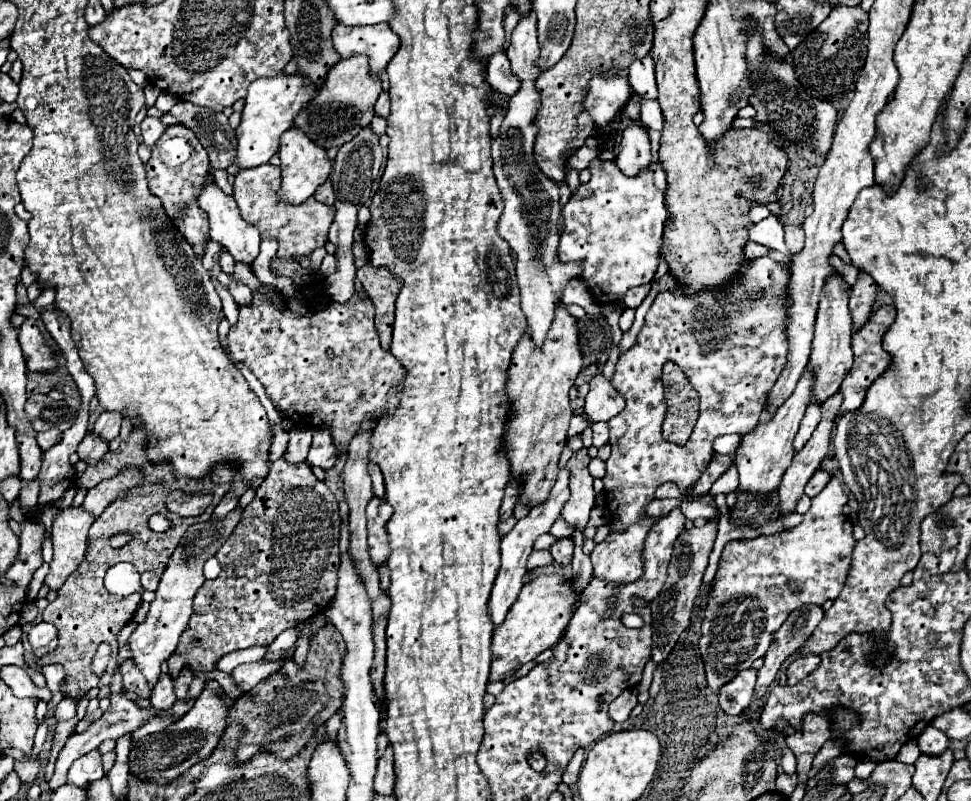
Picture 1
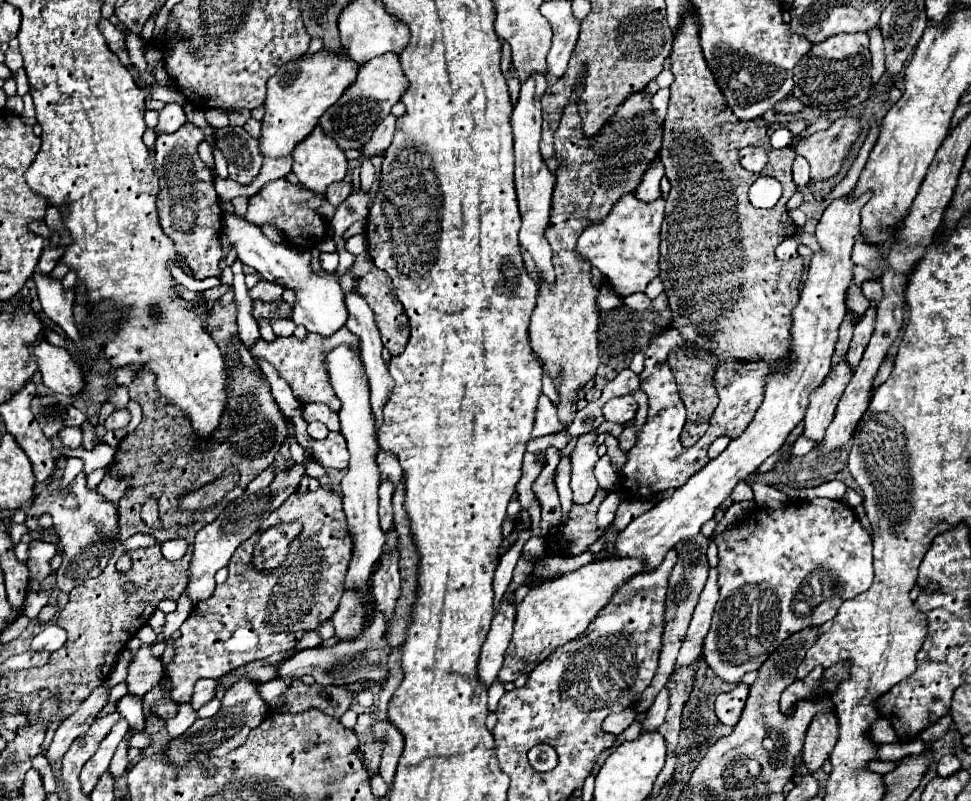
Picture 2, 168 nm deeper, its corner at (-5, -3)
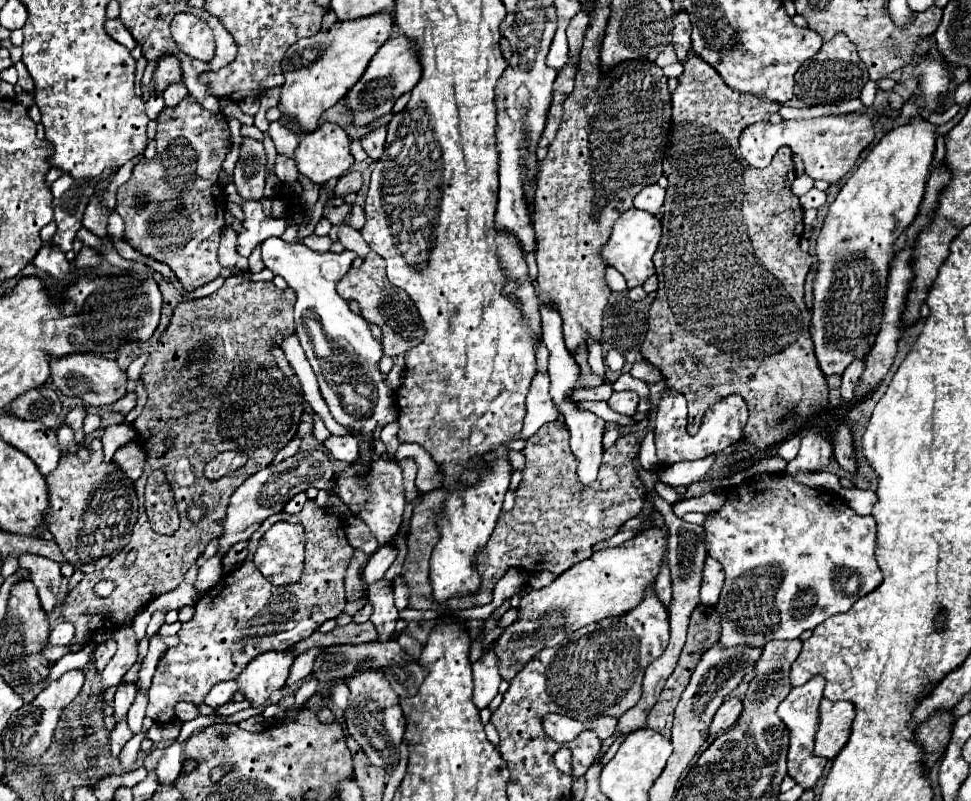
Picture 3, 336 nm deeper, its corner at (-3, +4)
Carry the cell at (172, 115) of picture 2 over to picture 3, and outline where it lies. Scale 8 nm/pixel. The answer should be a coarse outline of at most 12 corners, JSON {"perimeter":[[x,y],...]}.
{"perimeter":[[171,84],[163,96],[167,106],[177,106],[185,96],[185,84]]}

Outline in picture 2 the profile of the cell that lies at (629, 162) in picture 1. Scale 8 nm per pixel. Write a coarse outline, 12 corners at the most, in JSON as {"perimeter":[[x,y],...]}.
{"perimeter":[[659,159],[649,169],[635,189],[637,199],[655,201],[663,177]]}

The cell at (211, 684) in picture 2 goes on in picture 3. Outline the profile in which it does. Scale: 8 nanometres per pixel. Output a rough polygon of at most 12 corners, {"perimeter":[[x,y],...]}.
{"perimeter":[[219,682],[205,698],[207,706],[233,702],[237,682]]}

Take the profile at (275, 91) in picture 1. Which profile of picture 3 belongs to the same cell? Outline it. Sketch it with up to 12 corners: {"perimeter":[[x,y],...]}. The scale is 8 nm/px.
{"perimeter":[[391,14],[293,44],[279,104],[305,132],[393,36]]}

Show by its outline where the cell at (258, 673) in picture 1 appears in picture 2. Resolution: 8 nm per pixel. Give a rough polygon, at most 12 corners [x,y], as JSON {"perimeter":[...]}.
{"perimeter":[[385,619],[333,647],[277,663],[277,679],[313,675],[321,685],[387,677]]}

